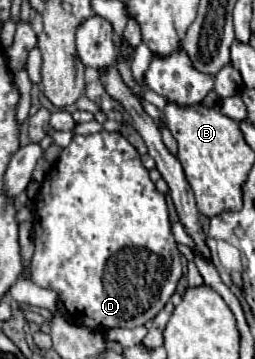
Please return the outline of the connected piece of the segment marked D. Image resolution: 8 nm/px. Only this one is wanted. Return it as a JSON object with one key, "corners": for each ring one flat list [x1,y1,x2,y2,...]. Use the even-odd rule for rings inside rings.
{"corners":[[121,133,73,135,73,141,61,151,35,197,33,229,35,255,31,259,31,279,39,287,55,289,69,315,89,329,131,329,149,323,165,307,181,279,181,253,171,233,165,197,157,195,139,153]]}

